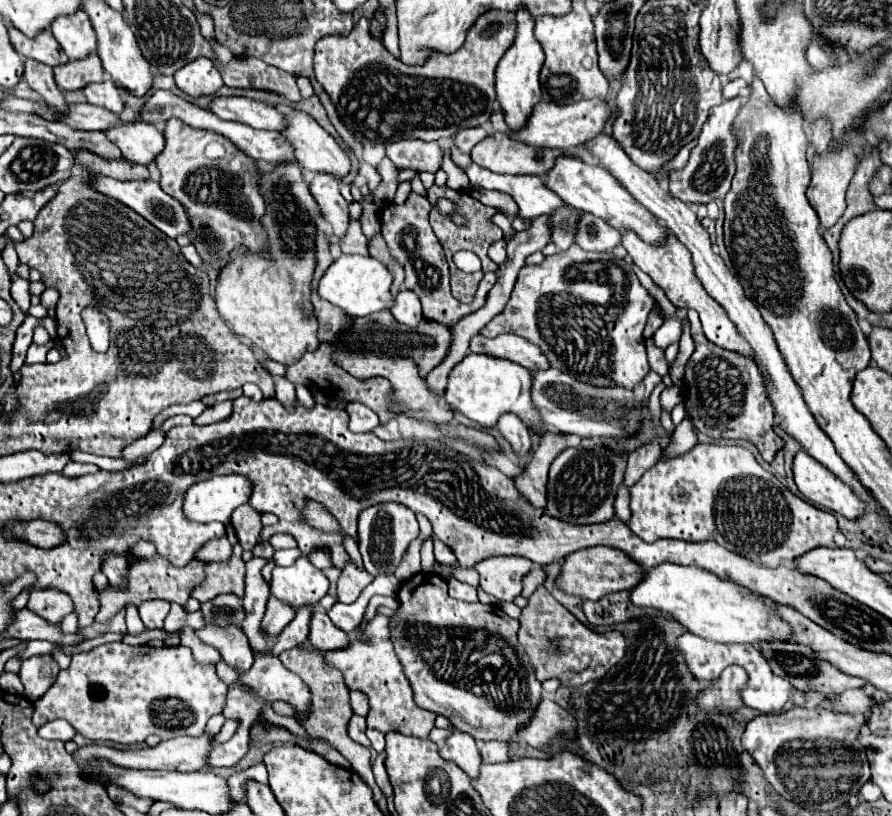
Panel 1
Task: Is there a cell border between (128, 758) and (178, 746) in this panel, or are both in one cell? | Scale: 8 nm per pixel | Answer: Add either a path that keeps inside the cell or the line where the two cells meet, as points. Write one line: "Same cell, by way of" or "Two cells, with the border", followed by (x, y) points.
Same cell, by way of (155, 758)

